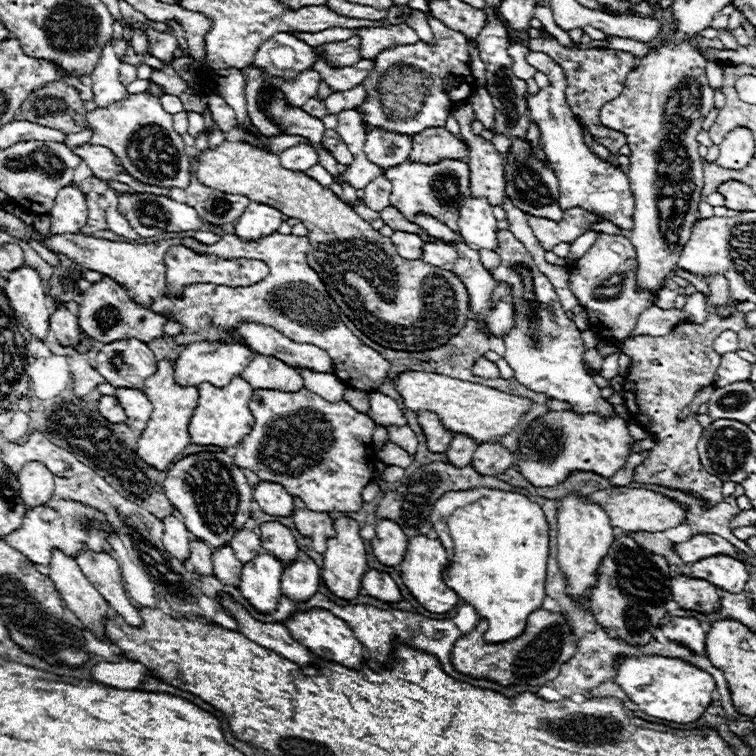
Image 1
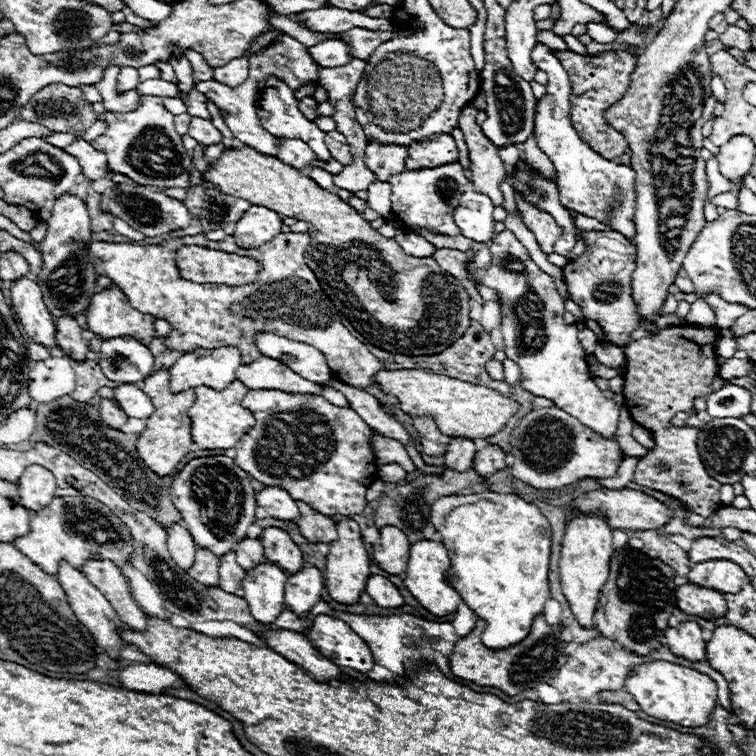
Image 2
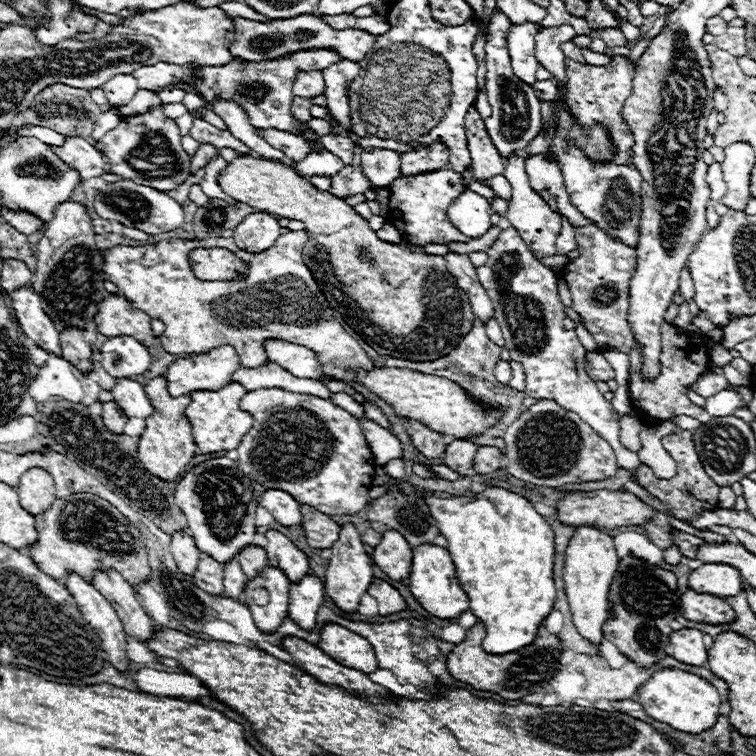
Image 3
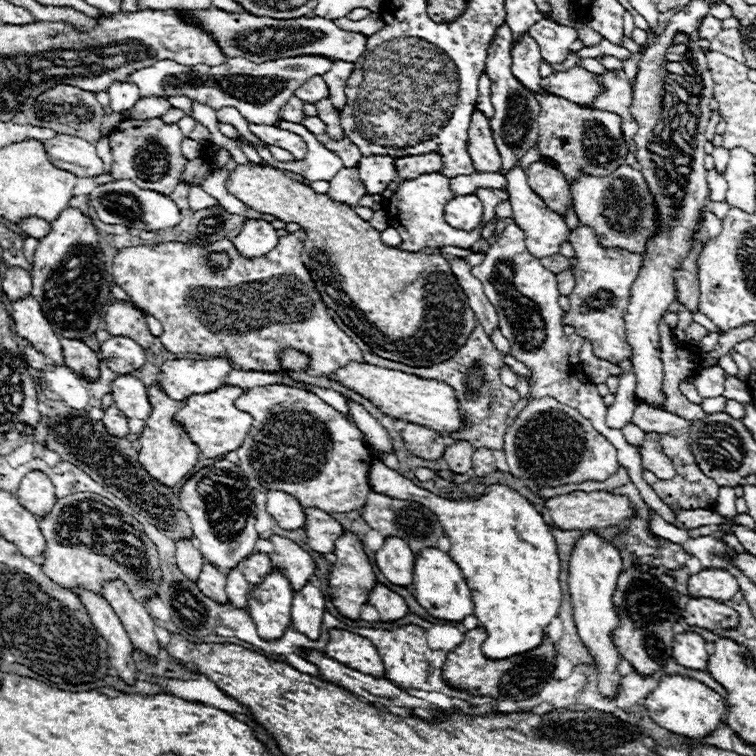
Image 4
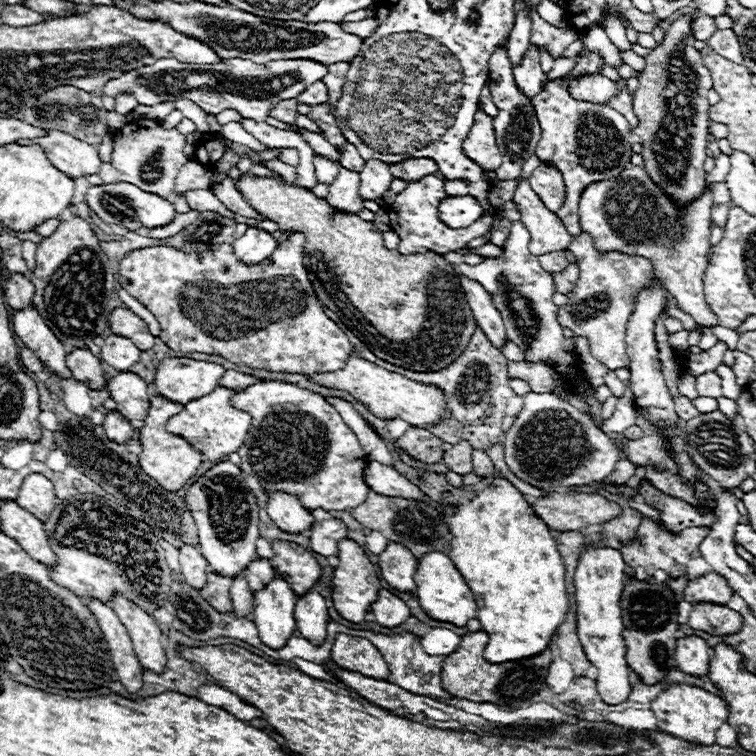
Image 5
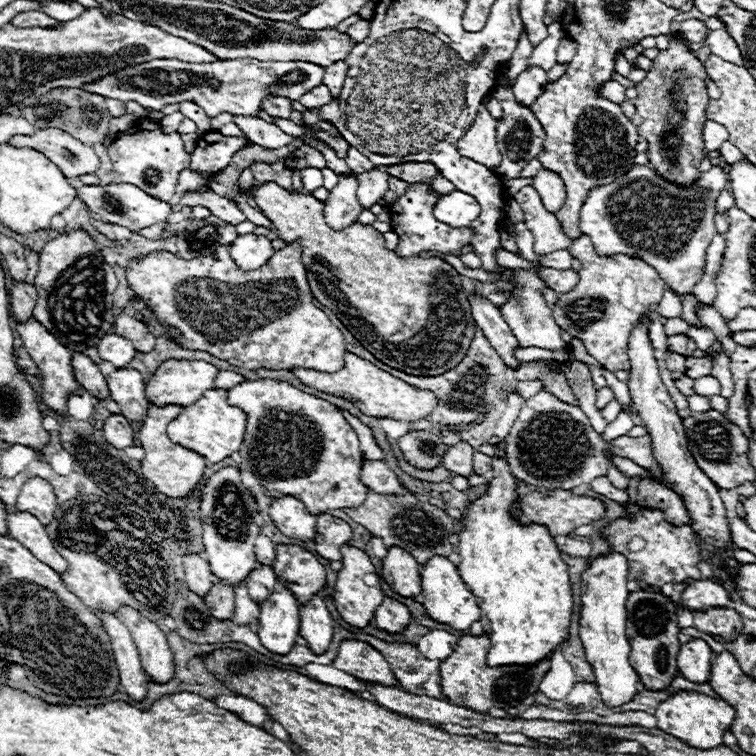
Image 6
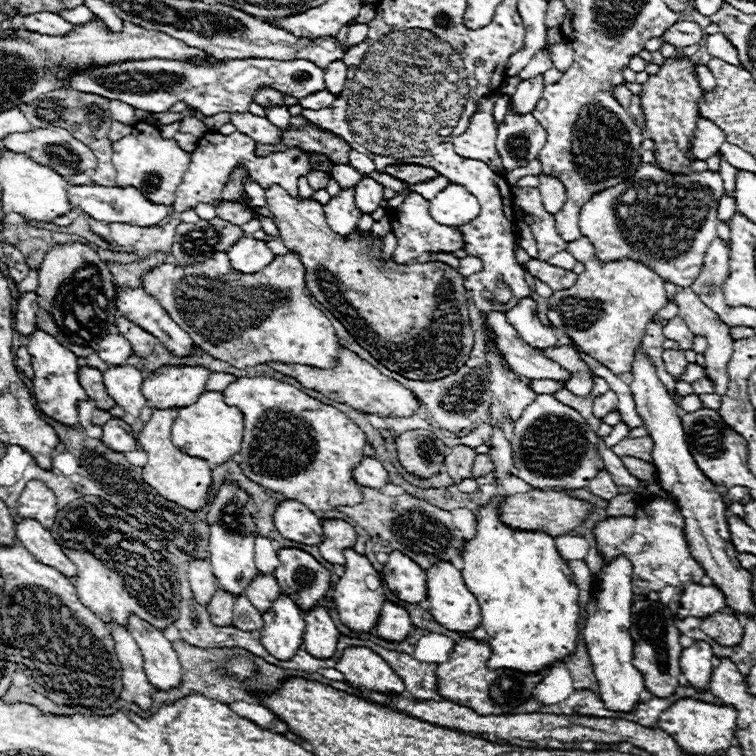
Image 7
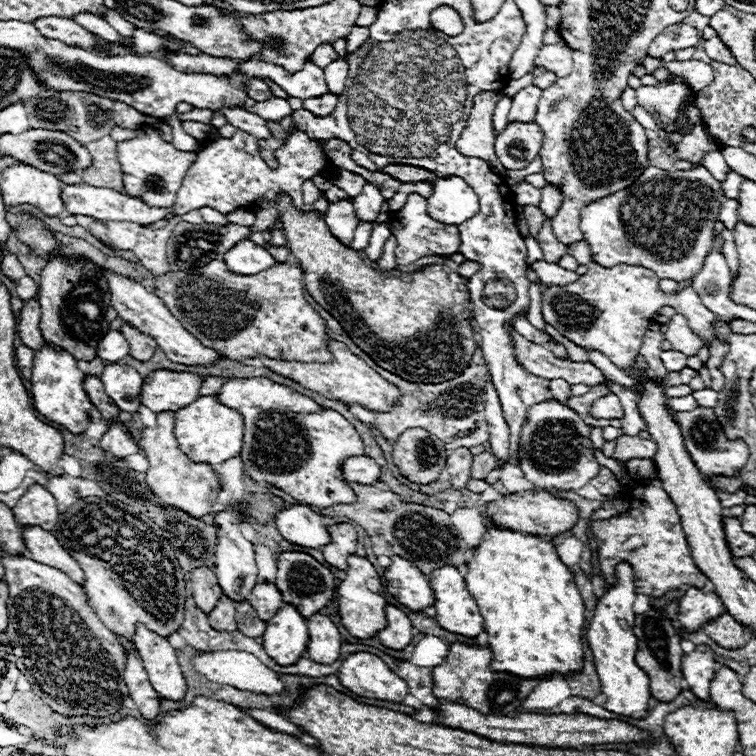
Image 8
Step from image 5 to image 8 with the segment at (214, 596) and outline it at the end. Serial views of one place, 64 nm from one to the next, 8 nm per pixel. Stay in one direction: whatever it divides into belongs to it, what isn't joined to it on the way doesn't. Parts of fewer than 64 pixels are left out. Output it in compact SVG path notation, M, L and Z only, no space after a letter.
M222 596L216 608L210 612L210 626L218 630L236 630L234 606L236 606L234 600L230 600L228 596Z

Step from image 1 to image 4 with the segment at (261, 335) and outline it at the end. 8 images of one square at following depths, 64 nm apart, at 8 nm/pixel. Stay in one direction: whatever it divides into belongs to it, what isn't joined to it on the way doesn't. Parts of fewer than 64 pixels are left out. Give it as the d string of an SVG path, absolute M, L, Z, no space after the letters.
M286 348L282 354L280 354L280 364L282 368L286 368L288 372L304 372L306 366L310 364L310 358L300 352L300 350L294 350L294 348Z

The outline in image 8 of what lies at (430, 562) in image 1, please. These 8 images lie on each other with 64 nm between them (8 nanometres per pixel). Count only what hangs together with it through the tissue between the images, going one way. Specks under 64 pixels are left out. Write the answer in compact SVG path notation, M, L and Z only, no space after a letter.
M454 566L436 568L430 574L430 588L436 598L436 622L442 628L470 638L484 630L478 604L470 596L464 576Z

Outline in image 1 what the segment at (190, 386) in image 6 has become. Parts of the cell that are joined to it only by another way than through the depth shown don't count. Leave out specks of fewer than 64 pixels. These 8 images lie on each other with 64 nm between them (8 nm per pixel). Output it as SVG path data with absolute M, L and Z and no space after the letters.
M194 342L194 344L188 344L178 360L176 360L176 366L174 366L174 380L178 380L178 384L202 384L202 382L210 382L214 386L226 386L230 384L230 380L234 376L238 376L242 372L242 368L246 364L250 364L250 360L254 360L254 350L250 350L248 344L222 344L222 342Z

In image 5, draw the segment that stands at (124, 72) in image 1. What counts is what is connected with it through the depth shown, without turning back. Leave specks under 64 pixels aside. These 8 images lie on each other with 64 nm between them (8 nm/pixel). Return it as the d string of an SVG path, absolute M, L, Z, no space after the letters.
M128 92L116 96L114 100L116 100L116 112L120 112L120 114L128 114L128 112L132 112L138 106L134 94L128 94Z

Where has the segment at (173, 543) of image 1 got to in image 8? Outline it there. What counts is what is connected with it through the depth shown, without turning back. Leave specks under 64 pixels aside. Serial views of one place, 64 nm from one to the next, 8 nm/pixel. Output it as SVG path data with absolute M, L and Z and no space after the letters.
M208 566L192 570L192 592L198 608L204 608L204 612L210 614L216 600L222 596L222 588L216 582L216 574Z

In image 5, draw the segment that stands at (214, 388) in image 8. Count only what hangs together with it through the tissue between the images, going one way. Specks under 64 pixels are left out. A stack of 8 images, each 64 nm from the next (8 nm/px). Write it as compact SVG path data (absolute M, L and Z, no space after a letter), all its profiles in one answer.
M226 370L226 374L222 376L220 384L226 386L226 388L246 388L250 384L256 384L260 382L260 378L256 376L250 376L250 374L242 374L242 372L236 372L236 370Z

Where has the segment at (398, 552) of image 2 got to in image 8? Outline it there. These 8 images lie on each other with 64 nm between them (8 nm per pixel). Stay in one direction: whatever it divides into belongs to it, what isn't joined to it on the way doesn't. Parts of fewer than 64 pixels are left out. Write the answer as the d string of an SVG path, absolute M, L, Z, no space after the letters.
M392 556L390 566L384 570L386 590L410 610L424 610L434 604L434 592L426 576L408 560Z

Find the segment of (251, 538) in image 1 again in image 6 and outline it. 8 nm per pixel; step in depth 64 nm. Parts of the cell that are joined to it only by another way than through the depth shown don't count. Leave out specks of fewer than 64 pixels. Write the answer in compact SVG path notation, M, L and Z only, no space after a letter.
M262 564L258 568L254 568L254 572L250 572L250 576L246 578L246 586L250 588L250 596L254 596L256 602L260 602L262 598L266 598L266 592L270 592L270 588L274 588L276 584L276 574L270 566Z

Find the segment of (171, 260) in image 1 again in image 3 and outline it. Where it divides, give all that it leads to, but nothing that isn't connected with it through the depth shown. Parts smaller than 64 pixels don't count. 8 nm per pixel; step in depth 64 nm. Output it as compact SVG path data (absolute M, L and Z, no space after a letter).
M196 248L188 260L198 280L238 280L248 270L246 262L222 248Z

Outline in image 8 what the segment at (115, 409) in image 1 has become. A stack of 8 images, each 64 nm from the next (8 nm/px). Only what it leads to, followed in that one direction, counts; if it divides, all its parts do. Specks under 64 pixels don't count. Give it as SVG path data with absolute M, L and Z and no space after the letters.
M122 422L108 424L108 432L102 436L100 446L118 458L126 458L128 454L134 454L140 450L140 446L136 444L136 440L130 436L128 428Z

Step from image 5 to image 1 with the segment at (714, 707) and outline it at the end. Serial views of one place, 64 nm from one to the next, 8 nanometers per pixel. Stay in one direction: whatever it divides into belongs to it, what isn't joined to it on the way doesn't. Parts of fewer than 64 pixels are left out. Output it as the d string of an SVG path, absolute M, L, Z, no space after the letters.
M658 654L640 656L640 658L626 656L614 662L614 666L618 668L614 682L628 694L628 698L634 704L638 704L638 708L644 714L654 718L680 722L680 724L694 722L702 716L702 712L706 710L706 706L712 702L716 694L714 678L706 670L688 664L680 658L668 658Z

